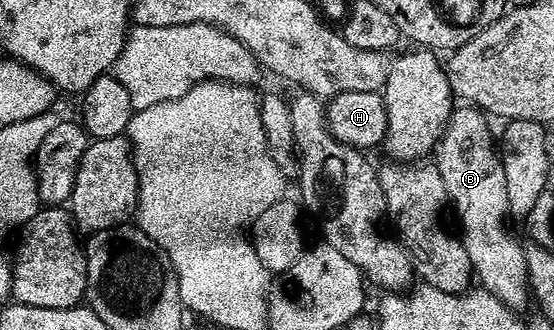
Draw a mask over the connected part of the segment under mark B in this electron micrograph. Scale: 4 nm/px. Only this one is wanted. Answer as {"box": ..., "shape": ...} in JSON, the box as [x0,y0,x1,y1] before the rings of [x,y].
{"box":[432,107,532,313],"shape":[[[455,107],[442,137],[438,139],[432,160],[444,178],[449,207],[454,207],[458,215],[458,224],[462,227],[460,239],[464,250],[468,250],[468,262],[477,283],[514,312],[521,313],[522,307],[532,300],[526,248],[506,229],[510,210],[508,189],[504,182],[502,158],[496,147],[496,136],[490,133],[489,122],[487,113],[481,108]]]}

